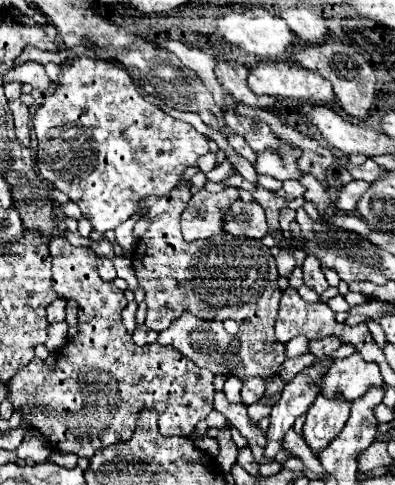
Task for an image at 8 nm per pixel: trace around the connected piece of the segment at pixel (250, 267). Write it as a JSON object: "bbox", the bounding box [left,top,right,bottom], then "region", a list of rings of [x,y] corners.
{"bbox":[132,179,286,381],"region":[[[184,179],[164,197],[148,197],[138,205],[138,211],[146,209],[142,219],[148,221],[148,231],[132,251],[132,267],[146,293],[148,309],[144,325],[160,333],[182,313],[192,313],[208,321],[234,319],[240,327],[236,333],[236,359],[242,373],[234,371],[232,377],[240,381],[268,377],[276,373],[286,359],[286,345],[274,337],[274,321],[282,297],[276,259],[262,241],[232,237],[230,233],[186,243],[180,233],[180,215],[191,197],[190,183]]]}

